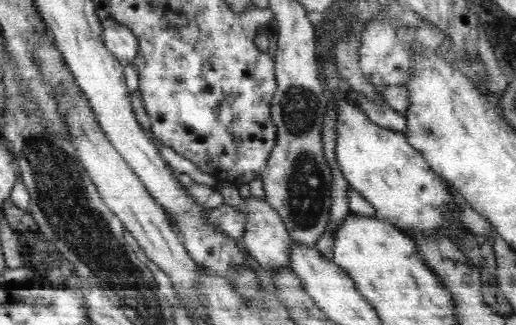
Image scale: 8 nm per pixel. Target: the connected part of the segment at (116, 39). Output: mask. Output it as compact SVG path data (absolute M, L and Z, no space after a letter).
M109 18L102 23L102 40L106 48L118 58L122 65L129 65L137 56L138 40L134 32L124 24Z

